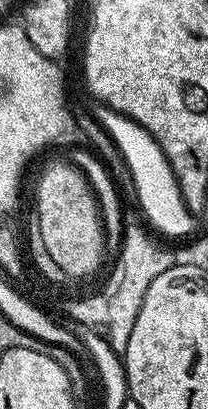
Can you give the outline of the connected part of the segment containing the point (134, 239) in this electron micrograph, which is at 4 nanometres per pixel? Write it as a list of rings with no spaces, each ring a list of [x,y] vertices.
[[[143,224],[123,226],[122,244],[118,256],[115,258],[116,266],[112,269],[112,278],[108,281],[108,314],[110,321],[106,328],[106,338],[110,347],[119,355],[130,343],[130,331],[134,331],[134,323],[138,319],[138,311],[142,311],[142,299],[146,299],[146,291],[150,291],[150,283],[162,275],[162,271],[174,264],[174,257],[168,249],[163,249]]]

